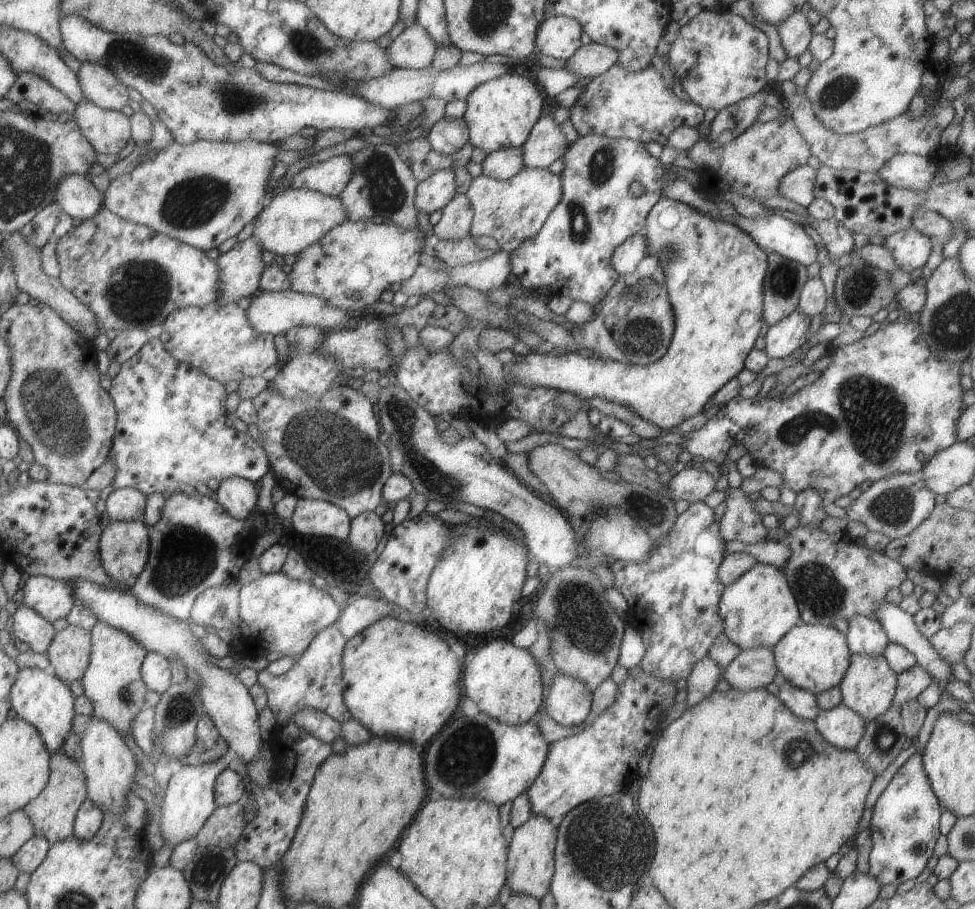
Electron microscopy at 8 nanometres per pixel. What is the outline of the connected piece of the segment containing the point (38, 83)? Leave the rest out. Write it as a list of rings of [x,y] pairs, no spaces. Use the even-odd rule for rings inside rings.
[[[19,72],[16,83],[8,90],[4,98],[34,110],[46,110],[60,115],[67,112],[74,116],[74,105],[61,91],[52,87],[44,78],[30,72]]]

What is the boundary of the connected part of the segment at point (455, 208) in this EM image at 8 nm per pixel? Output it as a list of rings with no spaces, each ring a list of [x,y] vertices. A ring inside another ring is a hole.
[[[457,194],[441,212],[442,219],[434,225],[436,240],[462,239],[470,235],[474,210],[468,196]]]

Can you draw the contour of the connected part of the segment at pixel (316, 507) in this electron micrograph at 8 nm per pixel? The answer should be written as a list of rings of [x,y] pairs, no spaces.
[[[300,497],[291,519],[294,530],[302,535],[331,536],[344,543],[349,541],[352,519],[333,503]]]

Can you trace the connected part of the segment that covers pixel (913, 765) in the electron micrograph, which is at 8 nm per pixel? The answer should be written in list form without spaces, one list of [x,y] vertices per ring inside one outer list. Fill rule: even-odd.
[[[922,752],[914,754],[894,774],[894,778],[890,780],[890,784],[886,786],[886,790],[882,792],[873,807],[873,818],[869,826],[872,836],[869,874],[881,887],[887,884],[898,887],[922,874],[927,867],[928,860],[933,856],[934,847],[941,835],[940,816],[943,811],[944,808],[941,806],[936,794],[934,794],[926,775],[924,764],[922,763]]]

